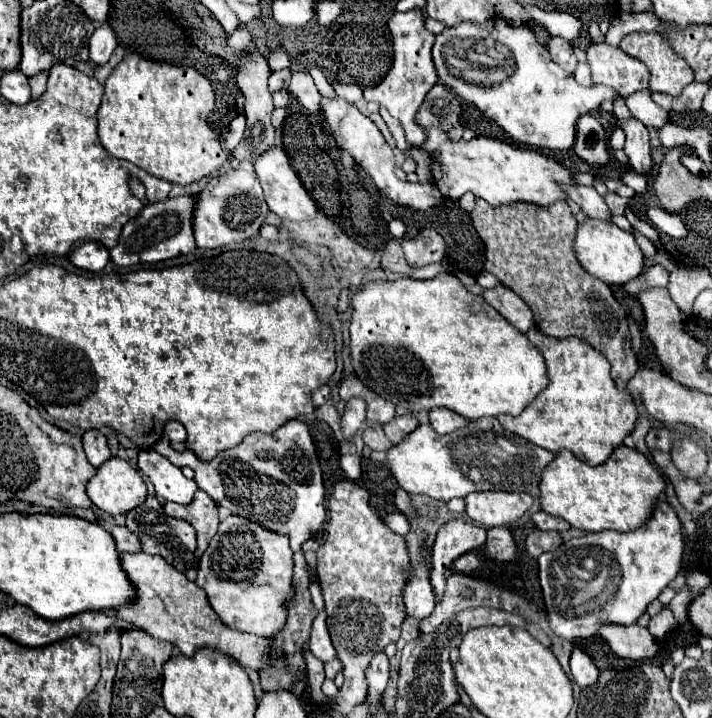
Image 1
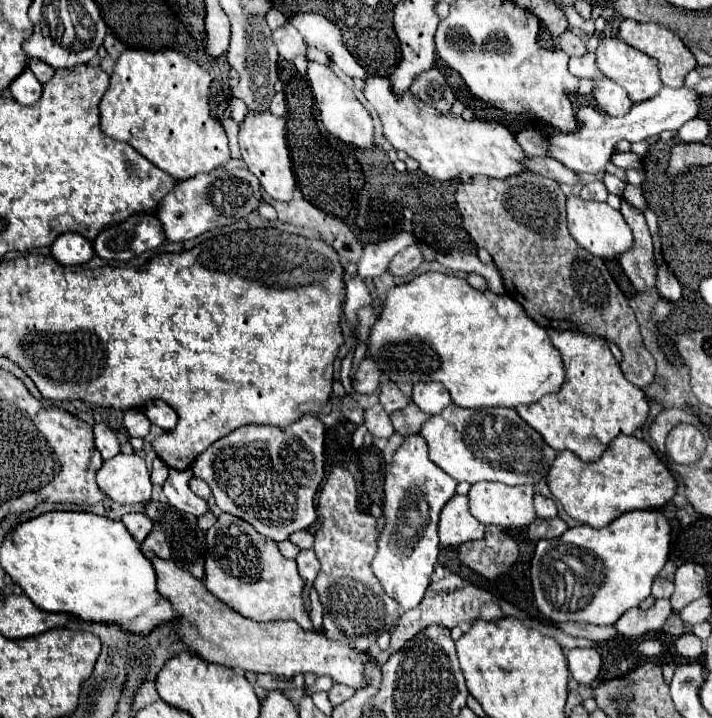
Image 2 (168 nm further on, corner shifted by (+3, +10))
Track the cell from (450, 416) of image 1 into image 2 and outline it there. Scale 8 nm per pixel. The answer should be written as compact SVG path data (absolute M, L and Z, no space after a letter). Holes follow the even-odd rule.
M415 383L411 399L421 411L427 411L429 415L439 413L447 403L451 403L451 397L441 383Z

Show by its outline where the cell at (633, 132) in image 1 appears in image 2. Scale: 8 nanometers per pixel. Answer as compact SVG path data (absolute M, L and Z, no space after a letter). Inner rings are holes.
M601 77L601 79L593 79L595 81L595 101L599 105L599 109L603 109L609 115L621 115L627 113L627 109L631 109L631 99L627 95L627 91L617 85L613 79L609 77Z

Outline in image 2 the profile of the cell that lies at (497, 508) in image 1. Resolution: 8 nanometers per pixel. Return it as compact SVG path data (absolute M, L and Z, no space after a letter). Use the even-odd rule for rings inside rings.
M475 483L469 491L469 509L471 509L471 515L479 519L483 525L499 525L503 529L529 527L537 519L531 485L511 487L505 483Z

